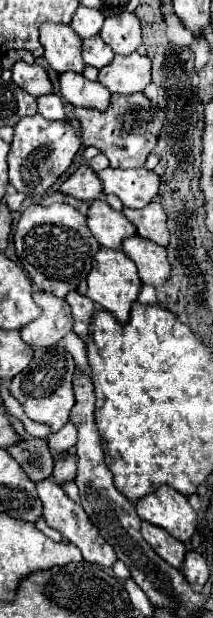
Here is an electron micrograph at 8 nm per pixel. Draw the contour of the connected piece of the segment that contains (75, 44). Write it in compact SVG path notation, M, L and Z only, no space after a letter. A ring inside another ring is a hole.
M46 21L46 25L42 25L40 41L46 49L44 57L56 73L80 73L84 69L84 61L80 55L82 39L74 33L70 25L54 25L52 21Z

